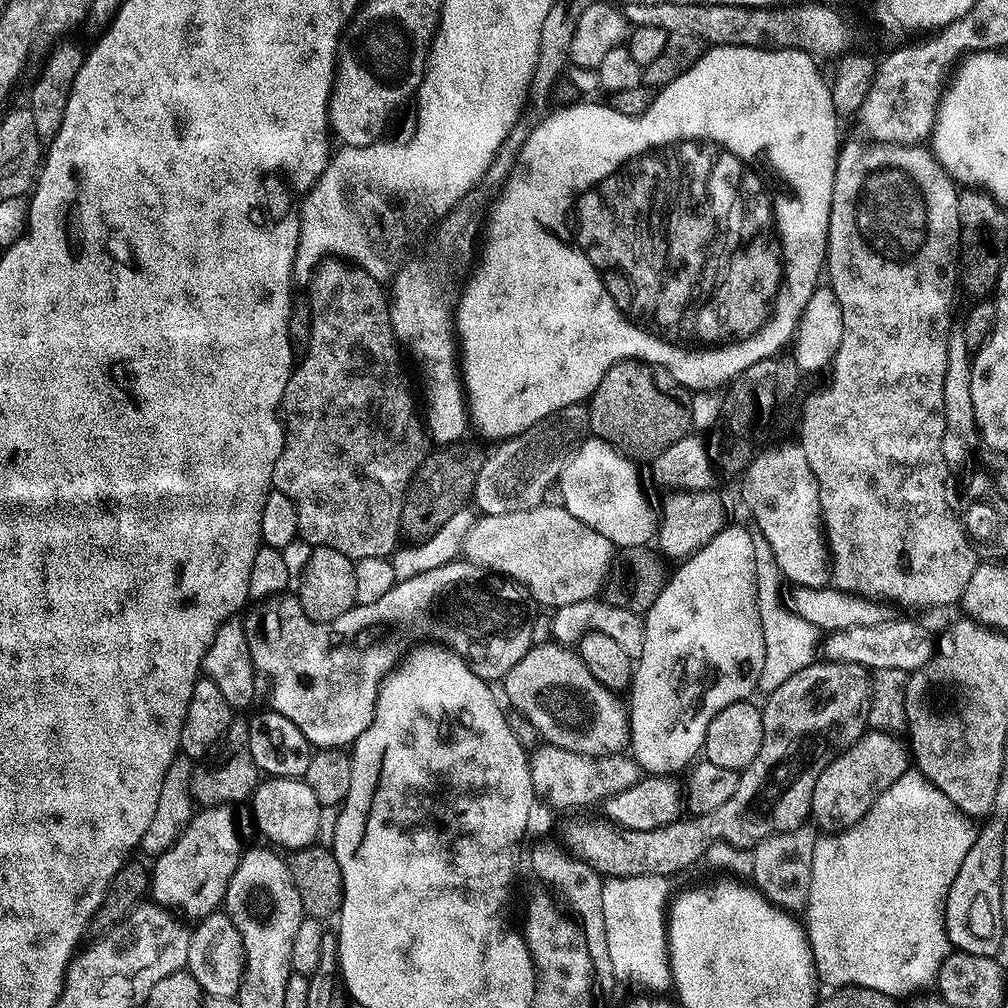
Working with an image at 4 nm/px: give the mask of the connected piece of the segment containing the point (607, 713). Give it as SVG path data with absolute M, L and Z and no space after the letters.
M552 642L534 646L504 675L502 687L511 707L521 712L553 748L581 752L584 756L610 756L623 753L629 747L629 713L616 701L619 699L586 670L579 655L567 647Z

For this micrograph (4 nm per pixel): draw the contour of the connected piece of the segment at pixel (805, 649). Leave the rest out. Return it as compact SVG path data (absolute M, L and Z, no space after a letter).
M763 537L754 538L755 542L755 582L756 605L759 610L759 621L762 623L763 645L766 647L766 658L763 659L763 670L756 684L757 691L764 696L772 693L802 670L815 659L814 648L818 646L819 631L812 624L782 604L780 598L780 584L782 577L773 558L773 552Z

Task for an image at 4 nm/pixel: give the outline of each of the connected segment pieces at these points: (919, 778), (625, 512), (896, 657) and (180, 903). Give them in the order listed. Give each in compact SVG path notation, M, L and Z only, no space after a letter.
M909 770L902 774L902 778L898 778L898 782L894 782L894 786L878 794L874 806L870 806L863 820L848 828L843 834L830 834L817 839L806 909L808 915L806 935L812 946L812 961L816 964L817 977L823 983L825 980L826 983L833 984L831 987L836 990L845 986L869 988L893 998L900 998L903 992L910 992L913 988L922 987L923 984L931 985L935 981L938 970L950 951L947 931L944 929L944 901L955 875L958 874L959 866L965 861L966 854L976 839L977 829L974 826L972 828L971 824L973 823L966 819L964 813L956 809L954 802L950 802L950 798L946 798L946 794L942 794L921 772Z
M585 439L562 470L559 503L578 522L602 534L617 549L643 548L655 537L658 512L644 497L636 468L633 461L604 440Z
M882 620L829 631L822 640L823 659L833 664L857 664L869 670L897 668L911 674L934 654L934 640L928 637L926 629L904 620Z
M228 806L197 811L177 840L155 857L156 865L151 865L150 868L150 896L159 907L176 914L181 912L182 915L189 916L192 922L199 922L204 916L217 911L223 905L226 886L242 852L240 836L236 833L236 820L232 817L232 812L233 809Z

